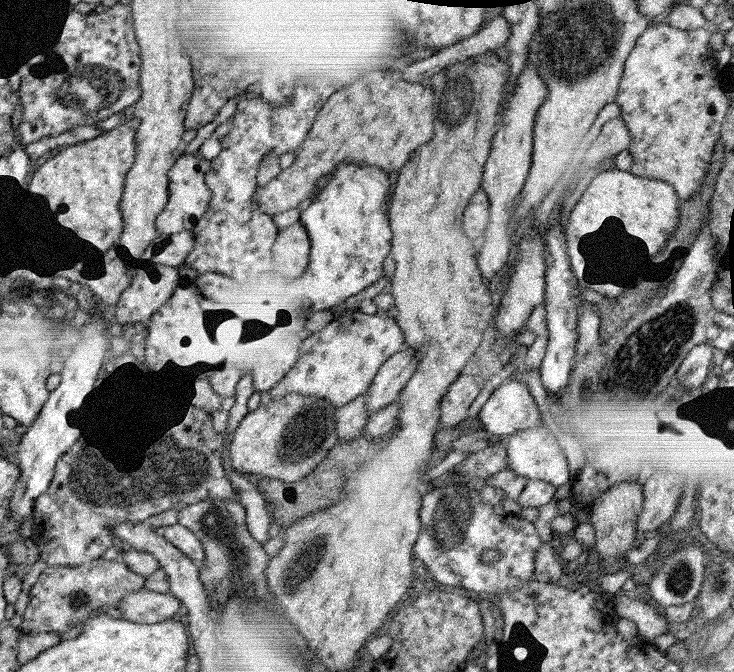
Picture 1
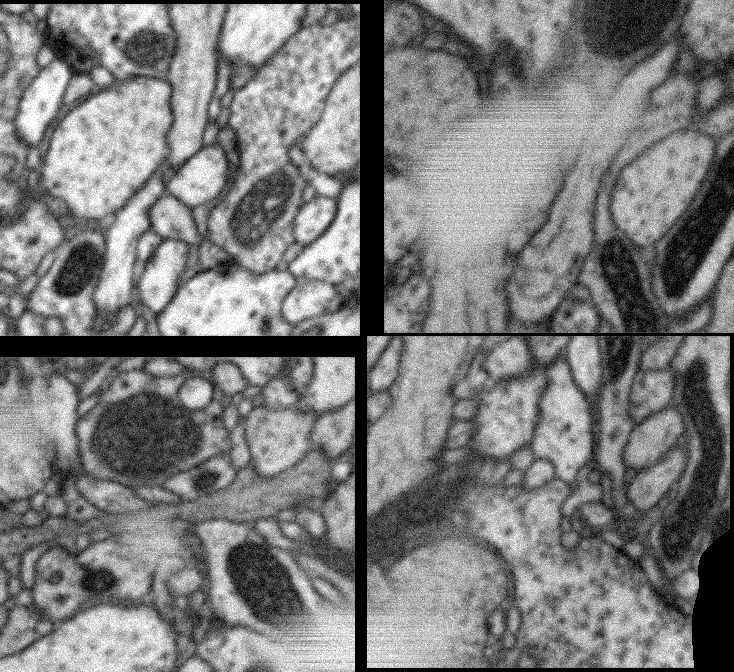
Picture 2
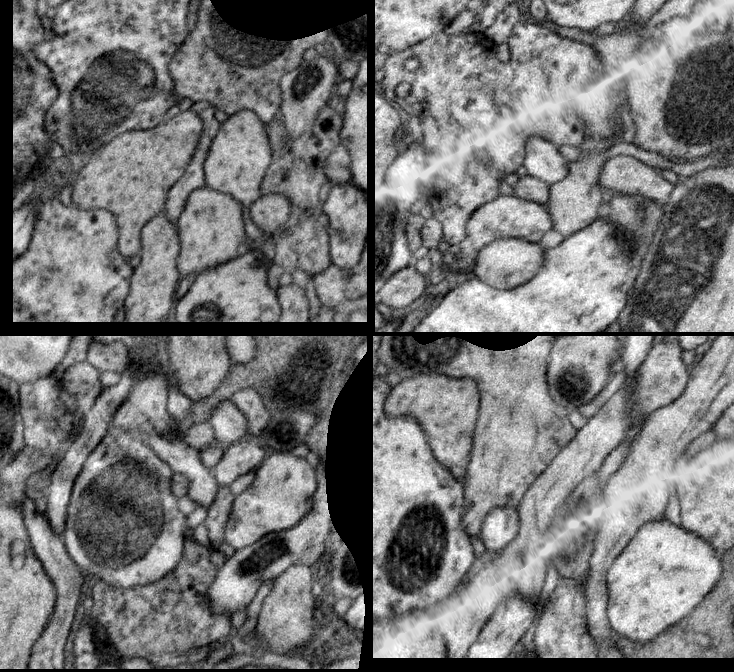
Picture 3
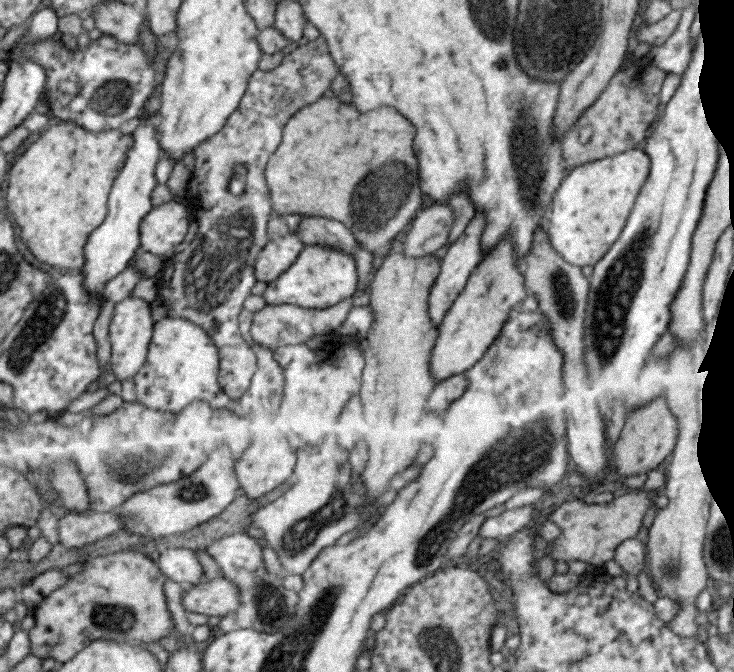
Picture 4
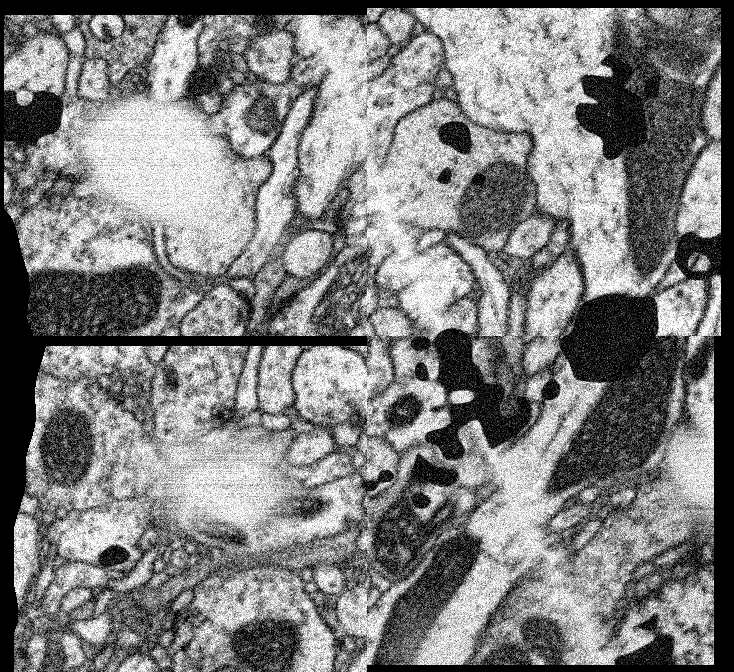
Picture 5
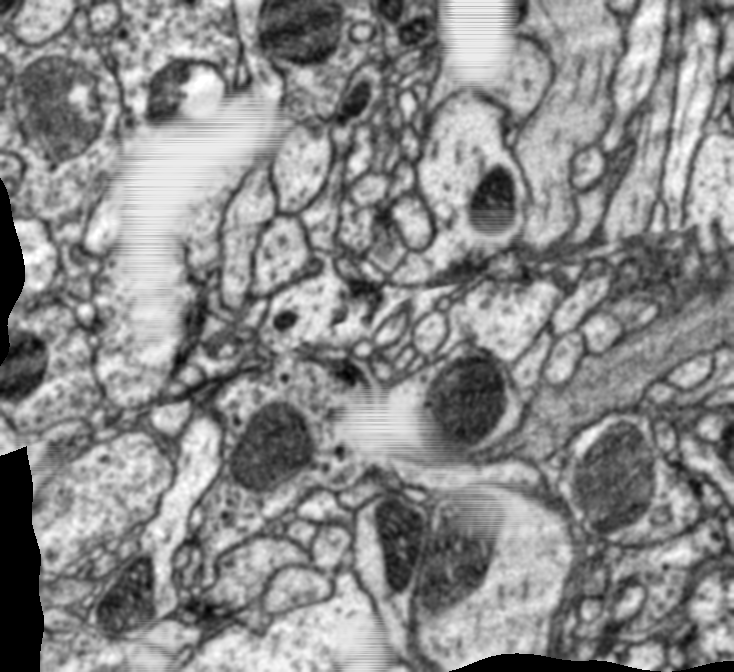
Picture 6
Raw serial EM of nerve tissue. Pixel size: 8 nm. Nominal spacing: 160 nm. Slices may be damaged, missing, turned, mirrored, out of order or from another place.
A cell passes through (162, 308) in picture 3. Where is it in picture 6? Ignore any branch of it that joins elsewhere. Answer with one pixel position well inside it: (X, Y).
(249, 209)

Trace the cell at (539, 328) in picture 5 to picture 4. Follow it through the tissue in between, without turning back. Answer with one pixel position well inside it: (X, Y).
(464, 254)

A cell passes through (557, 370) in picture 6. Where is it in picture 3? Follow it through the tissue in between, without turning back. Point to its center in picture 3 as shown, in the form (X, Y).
(82, 379)

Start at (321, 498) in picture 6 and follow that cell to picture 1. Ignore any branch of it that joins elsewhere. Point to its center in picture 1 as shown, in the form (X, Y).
(178, 536)

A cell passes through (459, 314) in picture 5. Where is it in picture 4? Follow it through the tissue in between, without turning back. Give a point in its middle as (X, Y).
(274, 326)

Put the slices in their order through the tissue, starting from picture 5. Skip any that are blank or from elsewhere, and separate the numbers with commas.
5, 4, 2, 1, 6, 3

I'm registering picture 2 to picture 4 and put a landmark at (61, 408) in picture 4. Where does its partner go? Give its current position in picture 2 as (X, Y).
(85, 376)

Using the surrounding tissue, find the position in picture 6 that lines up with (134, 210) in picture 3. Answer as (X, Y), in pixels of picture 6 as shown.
(207, 220)

